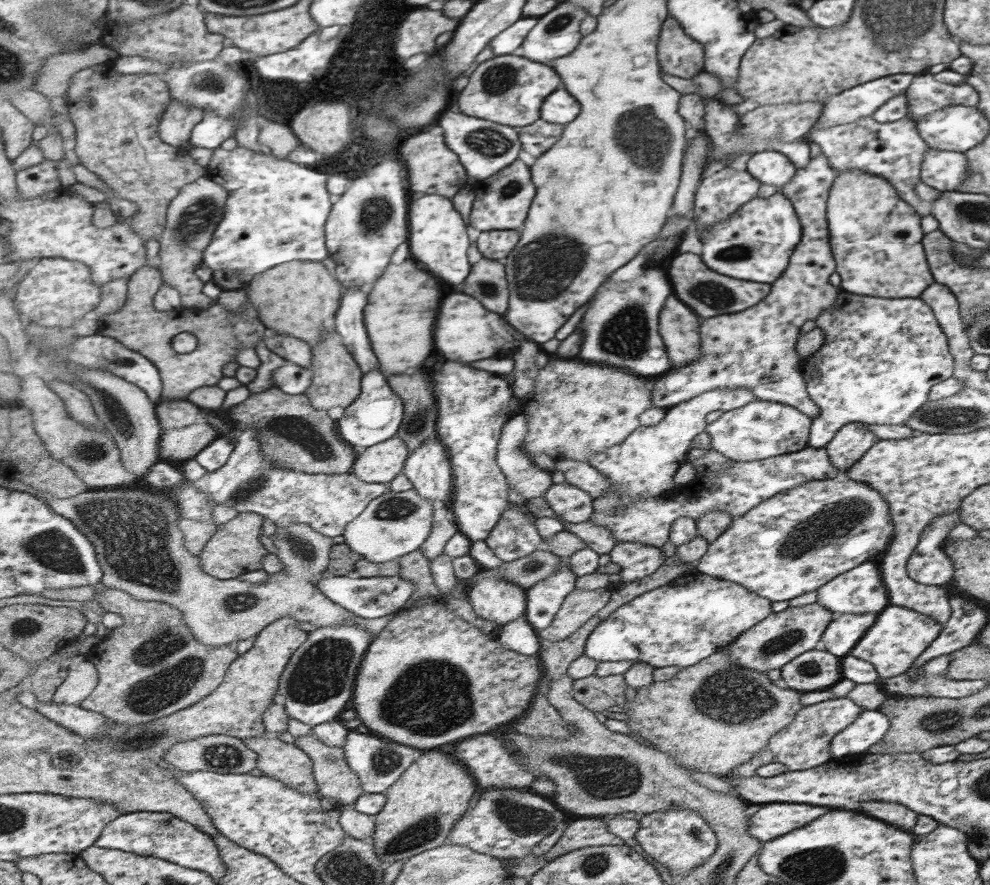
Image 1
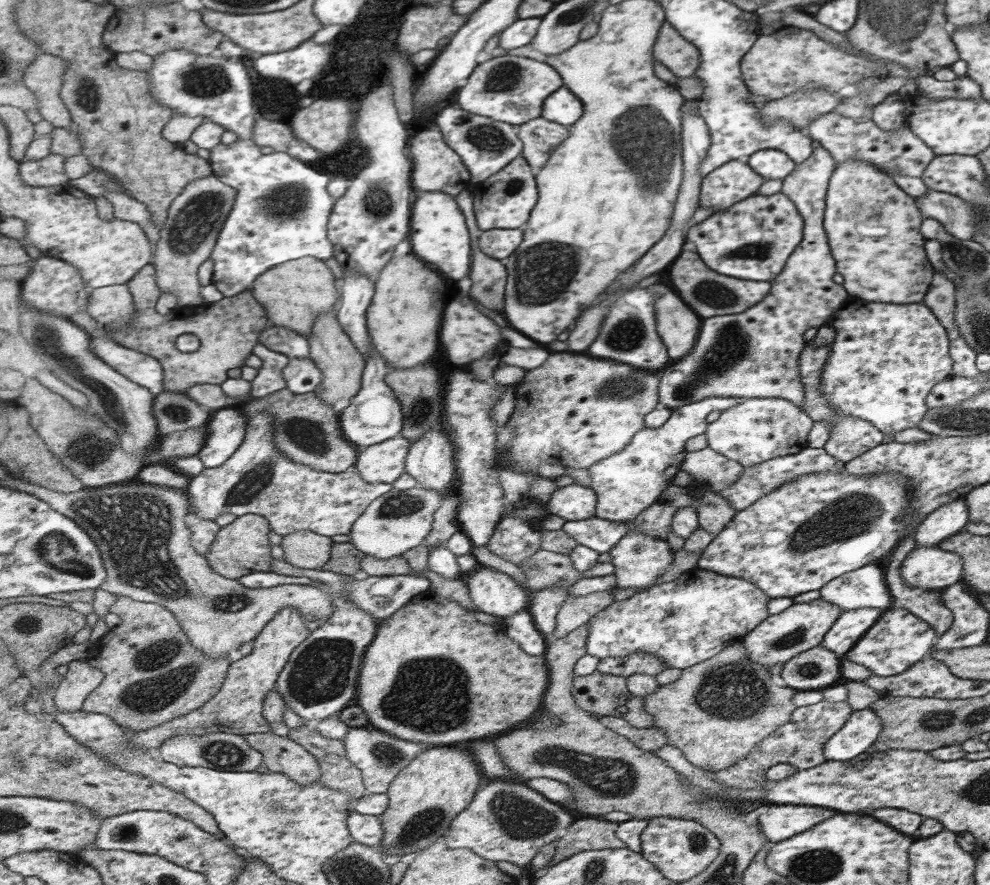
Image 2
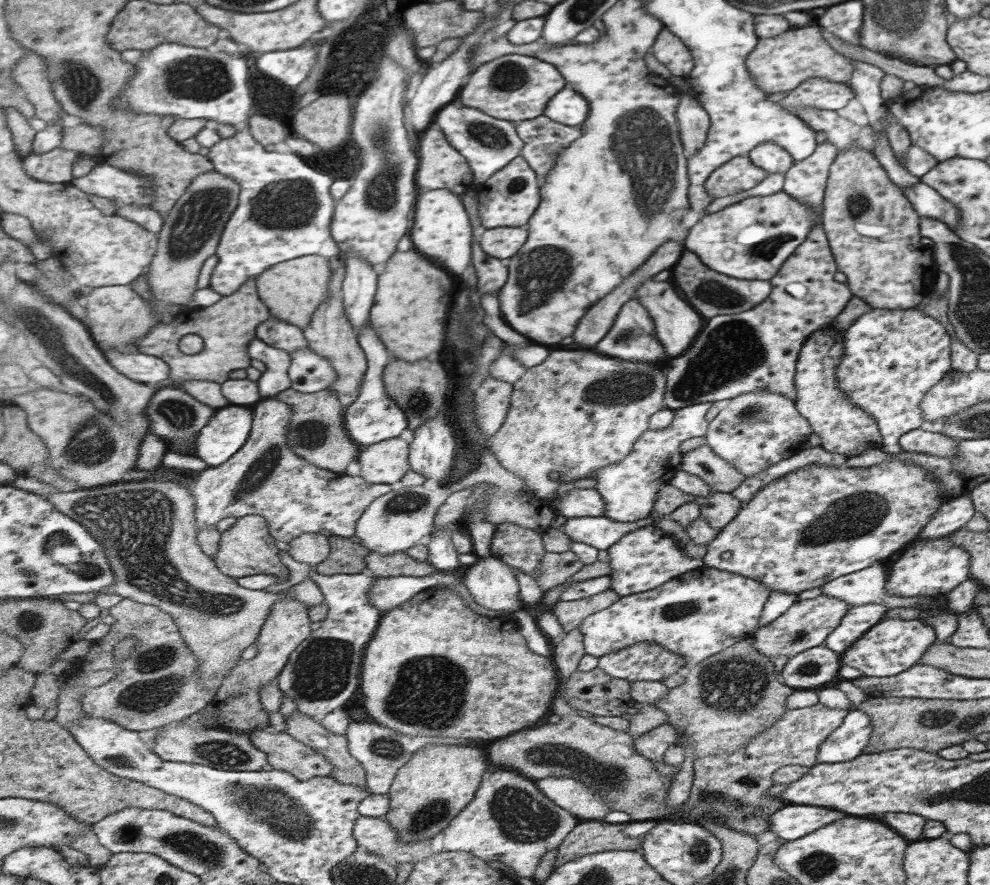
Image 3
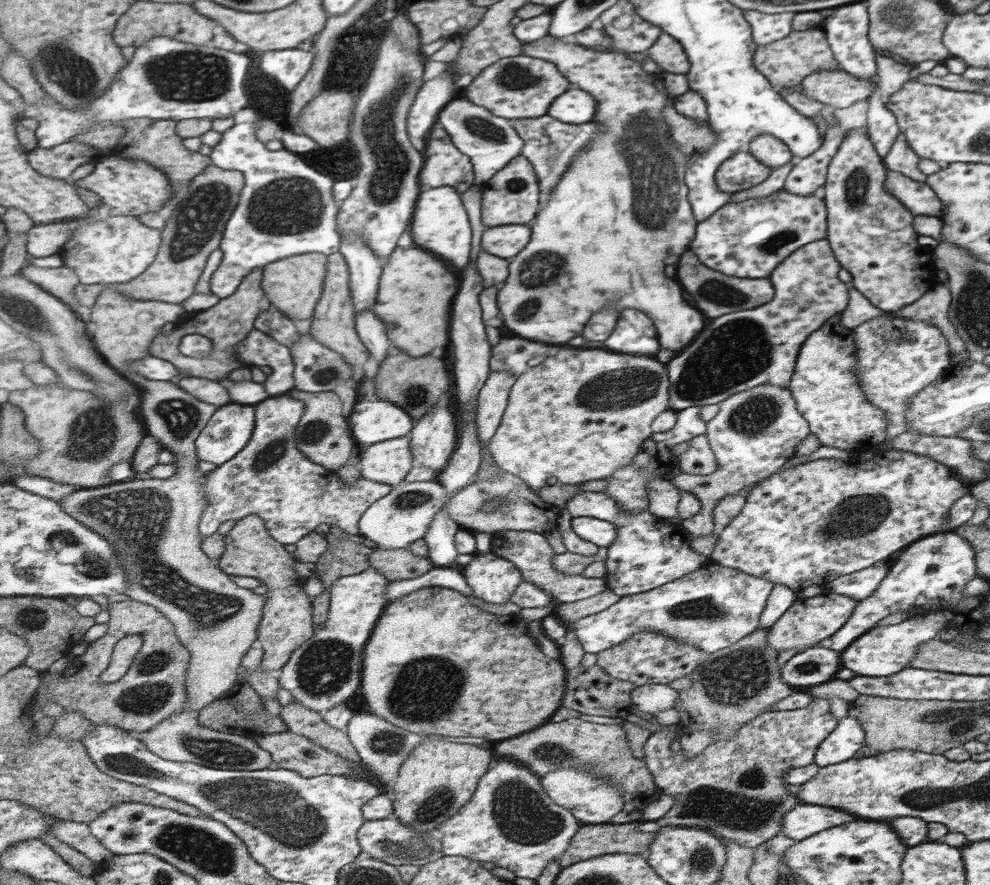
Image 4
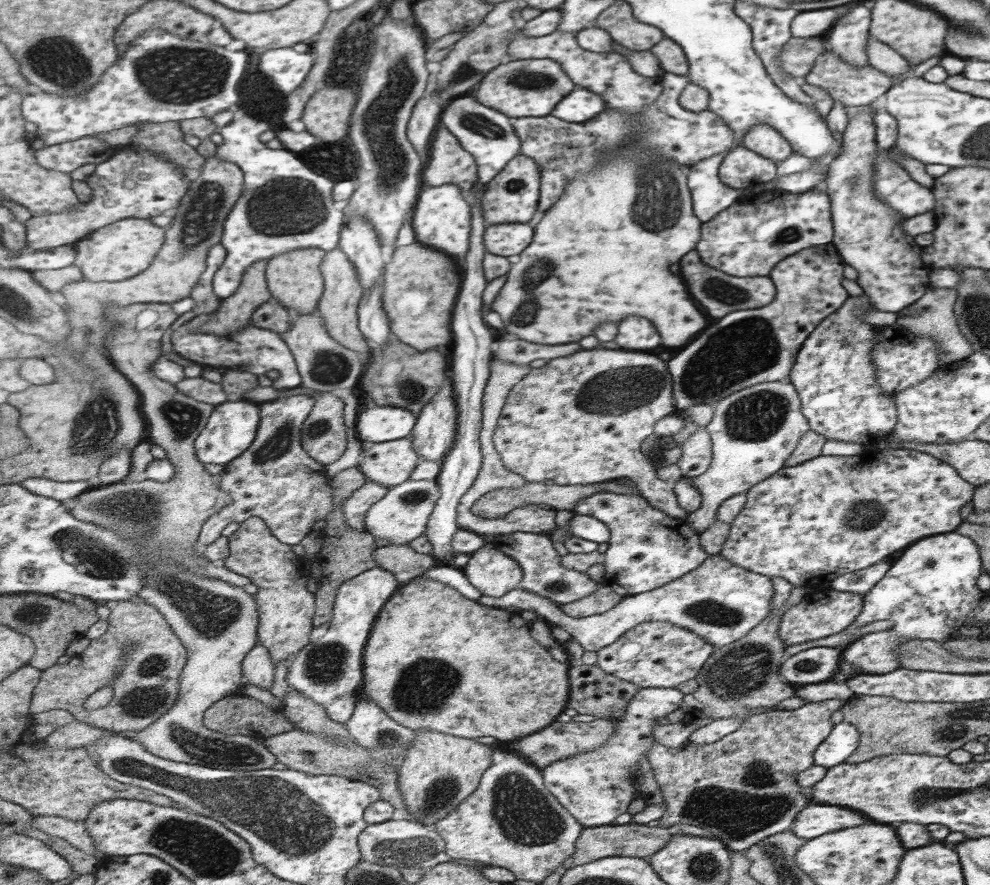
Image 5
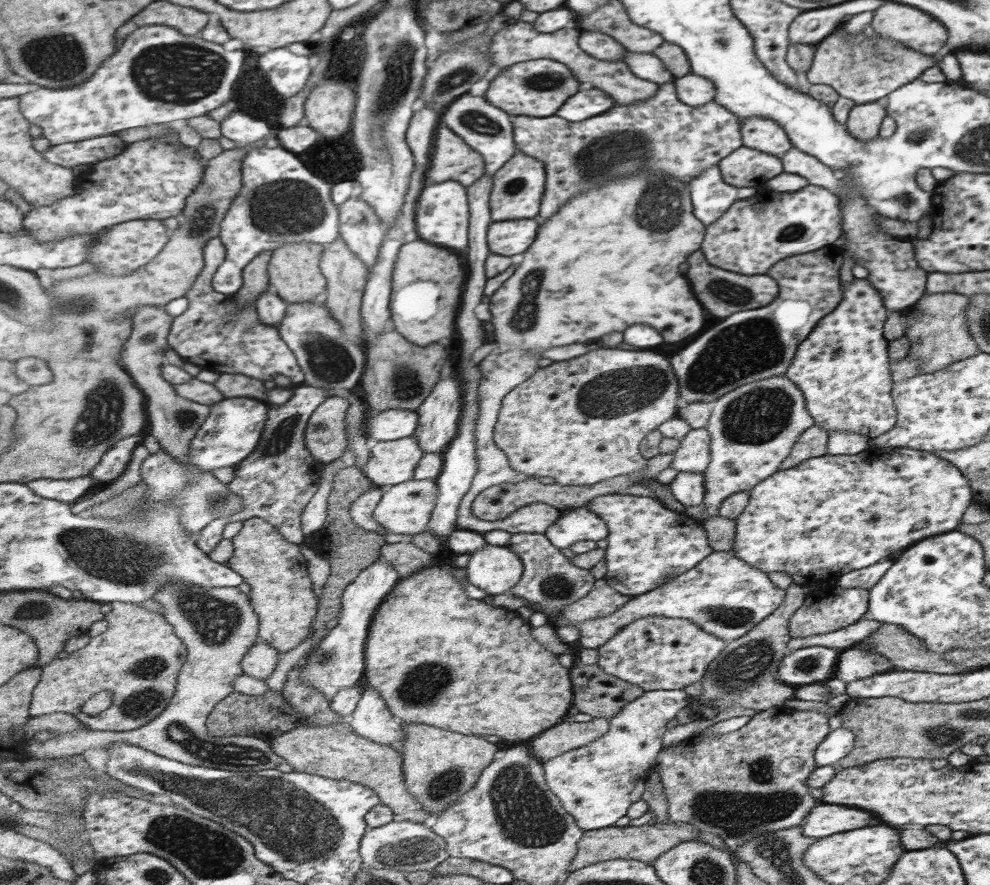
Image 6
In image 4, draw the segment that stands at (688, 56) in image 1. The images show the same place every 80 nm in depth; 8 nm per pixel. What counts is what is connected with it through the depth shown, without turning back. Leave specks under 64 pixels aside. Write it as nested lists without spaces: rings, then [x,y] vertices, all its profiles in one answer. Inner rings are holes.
[[[662,32],[652,48],[646,50],[649,58],[657,64],[662,73],[682,74],[688,72],[689,61],[680,43]]]

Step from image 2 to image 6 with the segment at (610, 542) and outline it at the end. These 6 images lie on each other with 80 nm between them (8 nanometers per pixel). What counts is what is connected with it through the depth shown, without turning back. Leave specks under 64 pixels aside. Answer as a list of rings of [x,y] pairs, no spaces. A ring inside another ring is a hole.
[[[567,507],[546,532],[557,548],[572,548],[581,541],[610,540],[608,522],[589,507]]]

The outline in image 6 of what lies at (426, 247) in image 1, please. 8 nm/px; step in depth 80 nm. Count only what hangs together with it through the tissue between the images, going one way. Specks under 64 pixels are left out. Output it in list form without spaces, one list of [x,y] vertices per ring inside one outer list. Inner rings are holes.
[[[461,182],[429,184],[423,190],[418,202],[415,214],[419,234],[423,240],[455,250],[465,250],[469,246],[469,200],[467,200],[467,188]]]

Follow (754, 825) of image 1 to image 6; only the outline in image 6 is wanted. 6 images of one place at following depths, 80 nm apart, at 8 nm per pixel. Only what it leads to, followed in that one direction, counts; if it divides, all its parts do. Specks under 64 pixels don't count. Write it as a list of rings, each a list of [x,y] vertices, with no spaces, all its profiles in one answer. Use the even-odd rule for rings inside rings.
[[[821,804],[817,806],[817,810],[811,810],[807,814],[804,822],[801,823],[801,834],[809,838],[821,839],[875,824],[880,825],[880,820],[868,812],[835,804]]]

